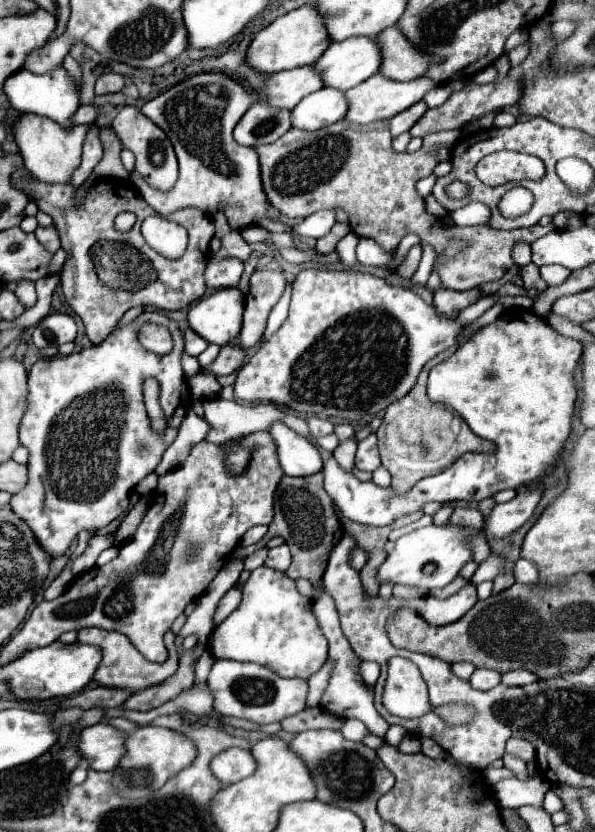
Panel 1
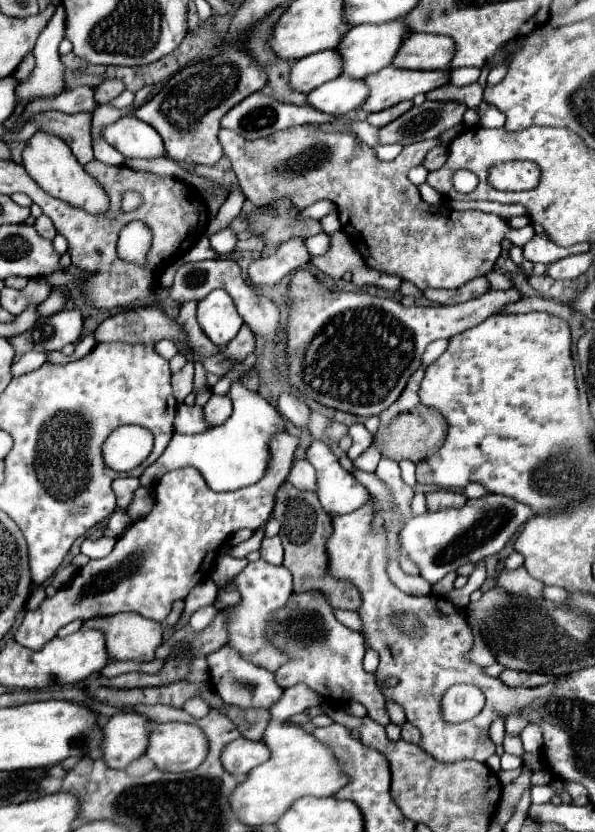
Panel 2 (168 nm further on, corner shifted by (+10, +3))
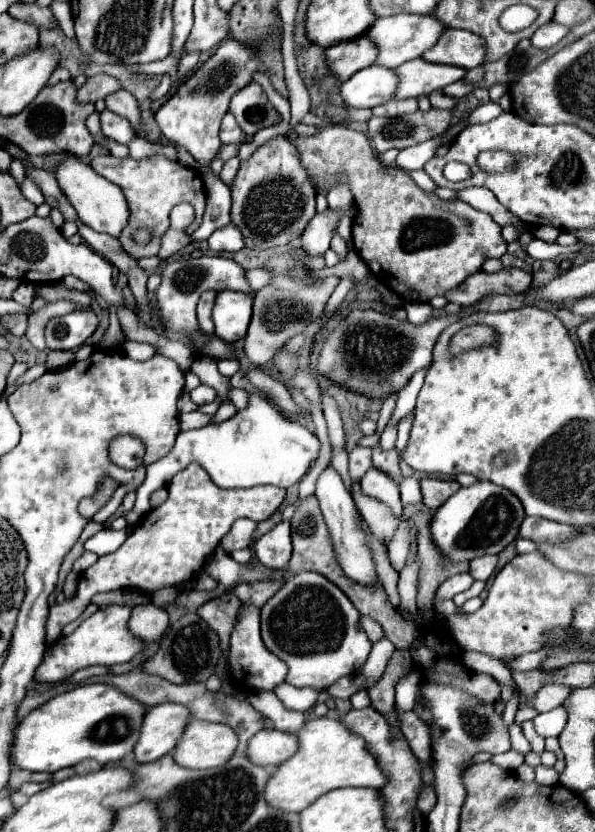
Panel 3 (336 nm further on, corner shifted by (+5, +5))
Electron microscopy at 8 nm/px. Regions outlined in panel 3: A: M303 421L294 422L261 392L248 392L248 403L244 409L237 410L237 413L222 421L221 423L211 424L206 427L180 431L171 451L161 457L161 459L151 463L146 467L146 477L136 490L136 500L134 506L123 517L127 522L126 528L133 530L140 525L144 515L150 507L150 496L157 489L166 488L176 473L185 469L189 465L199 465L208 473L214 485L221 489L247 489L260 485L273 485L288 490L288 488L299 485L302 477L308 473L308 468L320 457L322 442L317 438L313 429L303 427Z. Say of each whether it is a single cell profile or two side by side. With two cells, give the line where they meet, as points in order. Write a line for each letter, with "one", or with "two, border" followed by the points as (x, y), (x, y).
A: one

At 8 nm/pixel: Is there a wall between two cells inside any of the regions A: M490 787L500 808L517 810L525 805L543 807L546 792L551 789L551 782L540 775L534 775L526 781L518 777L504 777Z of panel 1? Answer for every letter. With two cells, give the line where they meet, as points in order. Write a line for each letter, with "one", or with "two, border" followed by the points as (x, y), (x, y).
A: one

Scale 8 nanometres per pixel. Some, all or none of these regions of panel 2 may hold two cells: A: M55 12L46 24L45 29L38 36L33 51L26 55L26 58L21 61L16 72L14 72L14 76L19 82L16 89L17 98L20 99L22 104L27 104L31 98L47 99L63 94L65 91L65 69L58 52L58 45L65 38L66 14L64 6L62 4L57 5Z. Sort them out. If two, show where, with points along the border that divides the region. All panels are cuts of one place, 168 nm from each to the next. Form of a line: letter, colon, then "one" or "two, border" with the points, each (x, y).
A: two, border (32, 52), (34, 65), (31, 72), (25, 79), (19, 82)

